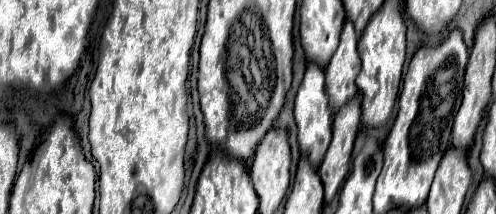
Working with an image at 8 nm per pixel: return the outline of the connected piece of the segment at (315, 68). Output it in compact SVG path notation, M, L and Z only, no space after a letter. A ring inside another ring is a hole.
M310 62L306 66L306 72L304 72L302 84L298 88L296 102L294 102L294 116L296 116L296 126L298 126L300 150L308 152L310 162L314 164L314 168L318 168L326 154L330 138L332 138L332 108L330 108L328 94L324 88L324 68L318 66L316 62Z

